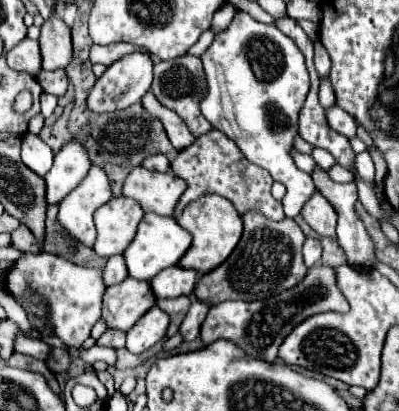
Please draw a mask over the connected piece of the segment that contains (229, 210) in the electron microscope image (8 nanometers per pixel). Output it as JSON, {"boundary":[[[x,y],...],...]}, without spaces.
{"boundary":[[[202,196],[194,202],[190,202],[186,206],[186,210],[182,212],[182,216],[178,218],[178,224],[190,232],[192,236],[192,244],[186,250],[186,254],[180,258],[178,266],[188,268],[188,270],[196,270],[198,274],[208,274],[214,268],[218,268],[234,250],[234,246],[238,244],[240,236],[242,236],[242,218],[236,212],[236,208],[232,206],[230,200],[220,198],[220,196]]]}

